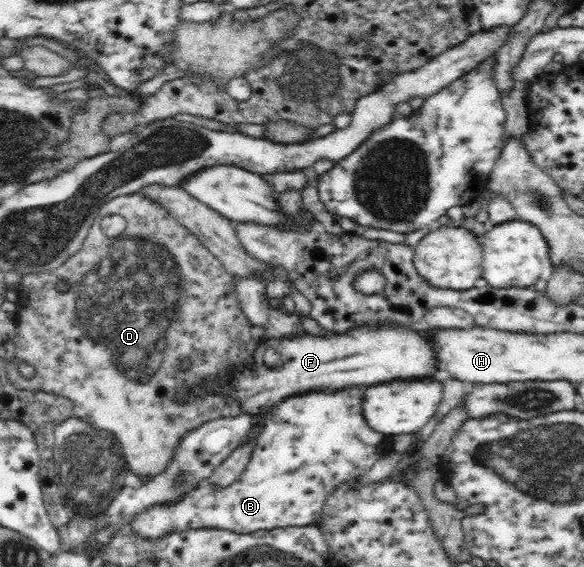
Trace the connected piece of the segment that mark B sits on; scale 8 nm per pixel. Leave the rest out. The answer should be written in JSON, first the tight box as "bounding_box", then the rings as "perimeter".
{"bounding_box":[130,387,393,539],"perimeter":[[[360,387],[340,389],[340,391],[312,391],[306,395],[288,397],[271,411],[274,419],[266,419],[262,427],[255,431],[255,446],[250,461],[242,475],[228,487],[218,489],[215,485],[202,486],[189,491],[182,499],[169,504],[154,504],[148,511],[138,515],[130,524],[131,530],[146,539],[158,539],[166,533],[213,527],[234,531],[242,535],[253,534],[260,529],[283,527],[304,527],[313,525],[323,516],[326,496],[342,482],[354,480],[363,475],[380,458],[390,454],[393,436],[374,431],[362,415],[362,395]]]}

